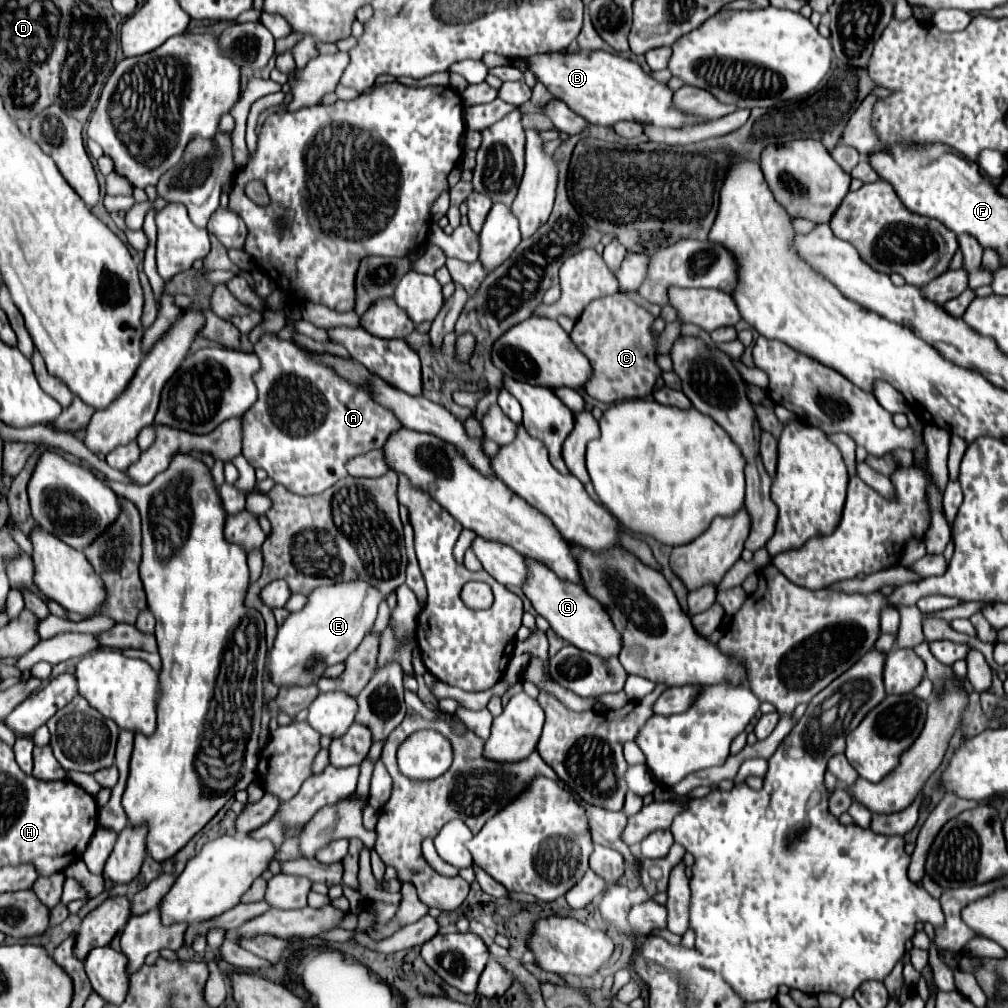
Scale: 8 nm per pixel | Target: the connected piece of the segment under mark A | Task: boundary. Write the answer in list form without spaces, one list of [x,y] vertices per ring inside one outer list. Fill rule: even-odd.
[[[262,334],[254,344],[254,354],[260,360],[260,370],[254,374],[254,384],[258,388],[258,400],[250,410],[246,410],[242,420],[242,456],[252,468],[266,470],[274,484],[282,484],[286,490],[298,496],[320,494],[348,472],[344,464],[368,450],[382,448],[386,438],[400,428],[398,418],[378,406],[364,390],[350,386],[344,378],[334,374],[330,368],[316,366],[294,342],[280,340],[276,334]]]

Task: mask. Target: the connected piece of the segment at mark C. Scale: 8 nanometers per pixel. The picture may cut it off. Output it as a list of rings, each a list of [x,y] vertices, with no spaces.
[[[619,290],[616,294],[592,300],[584,312],[580,314],[574,330],[570,332],[572,342],[578,346],[582,354],[586,354],[592,376],[586,382],[588,396],[612,404],[628,398],[644,398],[652,394],[654,384],[660,376],[660,368],[656,366],[656,336],[650,326],[654,316],[636,306]]]

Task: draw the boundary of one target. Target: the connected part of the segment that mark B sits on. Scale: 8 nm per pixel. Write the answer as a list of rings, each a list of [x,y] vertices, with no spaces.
[[[578,50],[578,52],[546,52],[534,54],[526,60],[526,68],[540,80],[548,92],[564,100],[572,112],[590,124],[614,126],[620,120],[634,120],[640,124],[654,124],[660,128],[684,128],[698,120],[678,114],[670,106],[672,90],[650,78],[636,62],[604,50]]]

